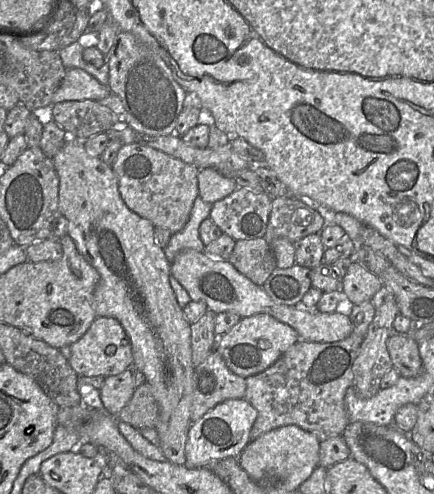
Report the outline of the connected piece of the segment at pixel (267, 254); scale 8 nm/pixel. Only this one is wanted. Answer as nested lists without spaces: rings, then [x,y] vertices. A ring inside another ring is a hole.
[[[263,237],[237,240],[228,261],[258,286],[277,268],[273,251]]]

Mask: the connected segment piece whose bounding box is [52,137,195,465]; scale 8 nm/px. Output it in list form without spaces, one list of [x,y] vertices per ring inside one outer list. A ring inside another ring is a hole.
[[[69,137],[52,161],[59,177],[58,210],[67,219],[67,235],[99,274],[94,291],[96,316],[113,317],[123,326],[130,340],[133,366],[144,374],[158,404],[155,429],[160,439],[159,447],[171,463],[185,465],[185,445],[192,424],[195,367],[192,362],[191,324],[169,282],[171,263],[155,239],[154,225],[128,208],[119,193],[113,169],[100,157],[90,155],[84,148],[83,140]]]

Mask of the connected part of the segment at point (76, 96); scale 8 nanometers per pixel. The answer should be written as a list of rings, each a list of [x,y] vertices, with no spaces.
[[[80,68],[66,69],[65,76],[55,91],[52,104],[67,100],[99,101],[111,94],[108,85],[103,85]]]

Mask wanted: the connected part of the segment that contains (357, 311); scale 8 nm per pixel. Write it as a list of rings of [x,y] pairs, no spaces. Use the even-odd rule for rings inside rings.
[[[371,301],[352,305],[349,317],[353,331],[347,338],[331,343],[299,339],[263,372],[245,378],[247,388],[244,399],[257,410],[257,418],[250,433],[251,441],[287,425],[299,426],[313,433],[321,442],[343,434],[350,423],[344,398],[352,385],[353,363],[375,310]]]

